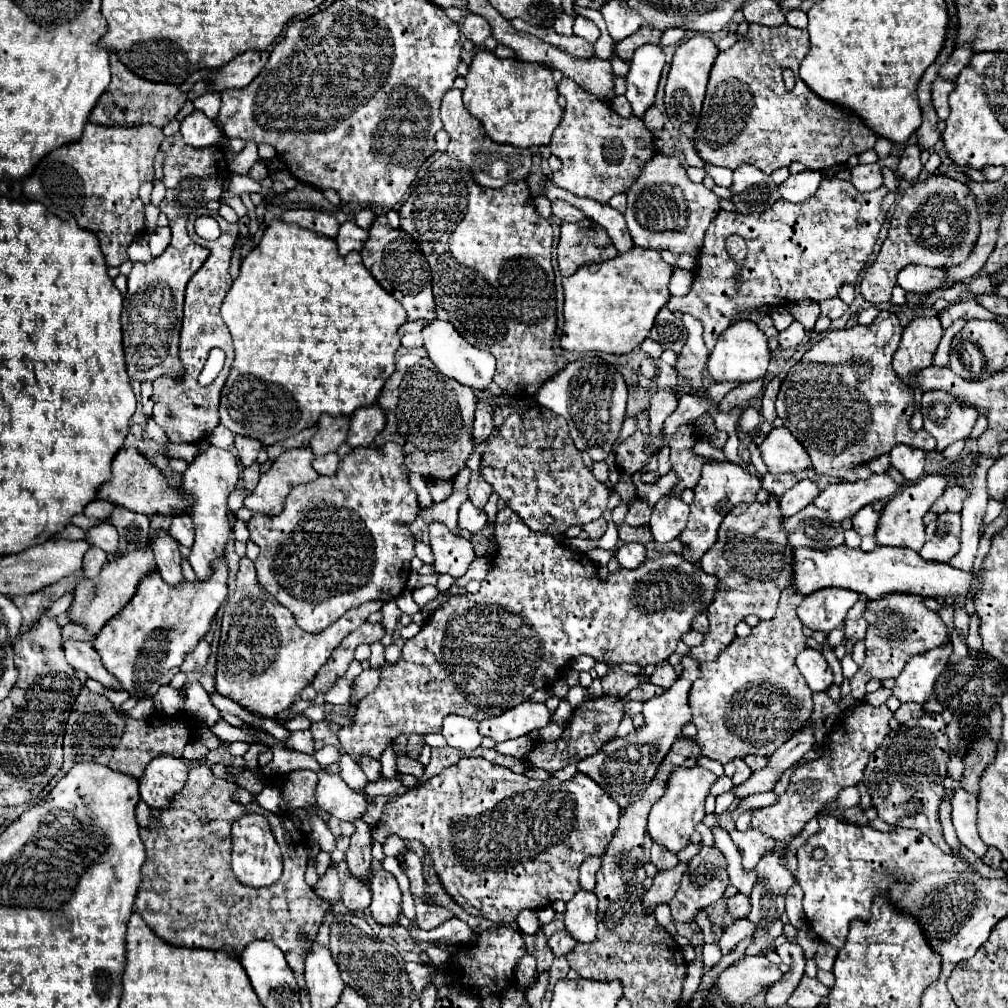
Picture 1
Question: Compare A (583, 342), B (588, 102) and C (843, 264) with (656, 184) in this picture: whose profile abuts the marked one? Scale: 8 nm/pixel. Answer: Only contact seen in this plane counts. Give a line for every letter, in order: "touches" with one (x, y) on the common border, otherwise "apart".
A: touches (646, 248)
B: touches (641, 172)
C: touches (706, 231)

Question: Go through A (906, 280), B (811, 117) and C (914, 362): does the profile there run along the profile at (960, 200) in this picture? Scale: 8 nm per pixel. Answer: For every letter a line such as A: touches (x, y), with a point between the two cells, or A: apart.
A: touches (916, 264)
B: apart
C: apart

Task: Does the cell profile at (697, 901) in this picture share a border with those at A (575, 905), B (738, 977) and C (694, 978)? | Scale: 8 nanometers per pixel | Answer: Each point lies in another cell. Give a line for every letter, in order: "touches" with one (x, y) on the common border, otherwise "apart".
A: apart
B: apart
C: apart

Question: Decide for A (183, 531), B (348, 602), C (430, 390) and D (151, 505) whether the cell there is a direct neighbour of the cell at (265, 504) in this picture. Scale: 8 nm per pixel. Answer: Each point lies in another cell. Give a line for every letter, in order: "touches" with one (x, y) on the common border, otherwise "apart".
A: apart
B: touches (285, 500)
C: apart
D: apart

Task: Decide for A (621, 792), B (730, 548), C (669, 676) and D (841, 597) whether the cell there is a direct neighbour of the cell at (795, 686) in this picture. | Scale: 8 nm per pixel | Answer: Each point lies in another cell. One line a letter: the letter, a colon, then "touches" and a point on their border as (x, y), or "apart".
A: touches (688, 693)
B: touches (777, 606)
C: apart
D: touches (797, 614)

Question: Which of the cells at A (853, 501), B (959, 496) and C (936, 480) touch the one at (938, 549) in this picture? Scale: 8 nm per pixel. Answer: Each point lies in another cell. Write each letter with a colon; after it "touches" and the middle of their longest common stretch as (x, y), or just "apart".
A: apart
B: touches (948, 511)
C: touches (925, 538)

